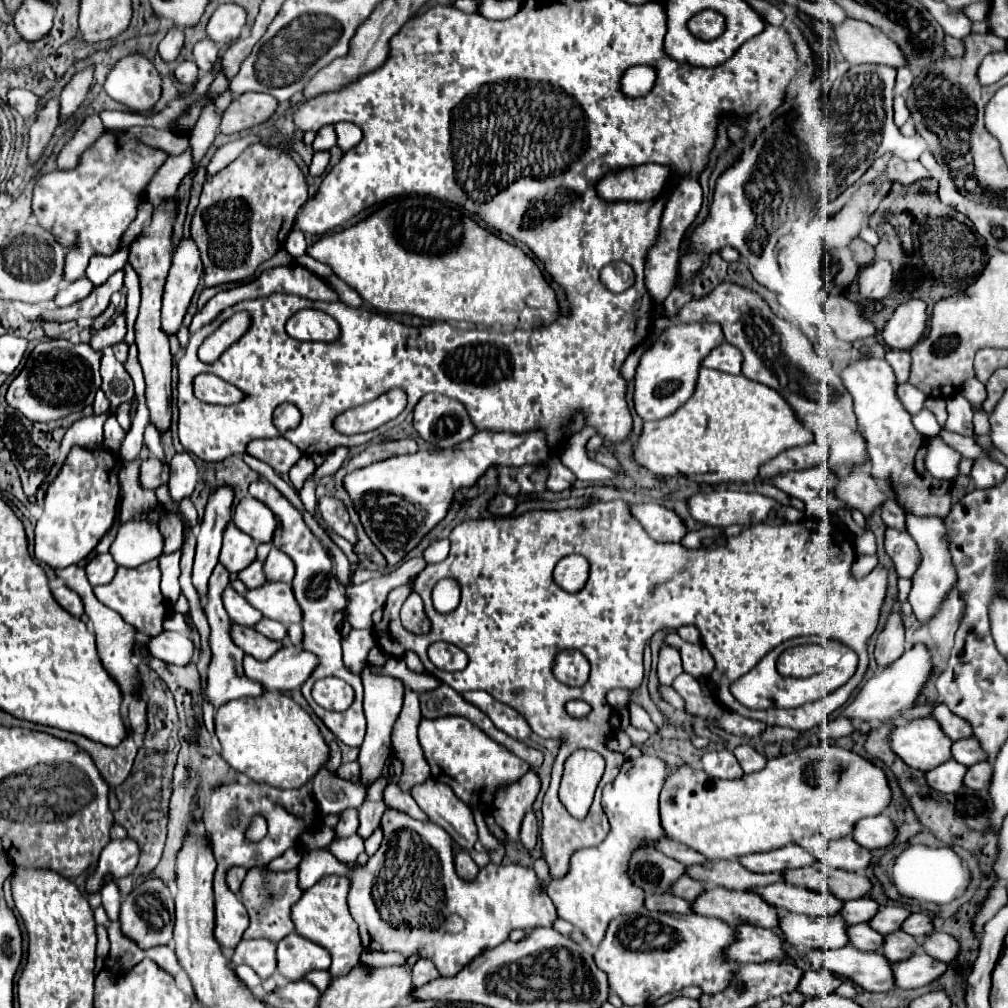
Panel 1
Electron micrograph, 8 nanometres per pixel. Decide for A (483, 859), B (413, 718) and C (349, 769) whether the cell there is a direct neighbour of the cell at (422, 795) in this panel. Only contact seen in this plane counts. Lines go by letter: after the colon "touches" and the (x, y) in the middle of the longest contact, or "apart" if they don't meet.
A: touches (462, 847)
B: touches (420, 783)
C: apart

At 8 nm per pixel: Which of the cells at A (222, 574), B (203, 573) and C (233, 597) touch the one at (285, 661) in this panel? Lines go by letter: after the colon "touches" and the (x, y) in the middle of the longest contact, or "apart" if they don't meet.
A: touches (249, 678)
B: apart
C: apart

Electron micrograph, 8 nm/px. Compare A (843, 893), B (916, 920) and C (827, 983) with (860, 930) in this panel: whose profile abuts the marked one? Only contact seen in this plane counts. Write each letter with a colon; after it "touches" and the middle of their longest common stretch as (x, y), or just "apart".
A: apart
B: apart
C: apart

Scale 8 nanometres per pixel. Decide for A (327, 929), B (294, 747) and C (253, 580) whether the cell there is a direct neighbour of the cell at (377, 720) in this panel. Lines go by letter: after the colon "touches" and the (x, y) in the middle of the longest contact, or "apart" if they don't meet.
A: apart
B: apart
C: apart

